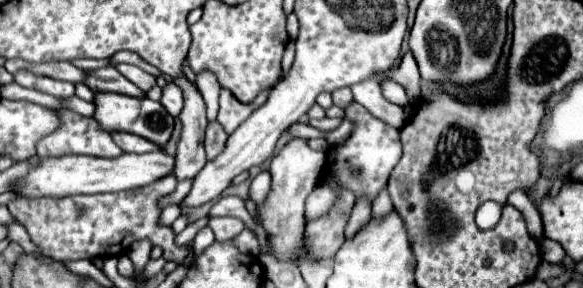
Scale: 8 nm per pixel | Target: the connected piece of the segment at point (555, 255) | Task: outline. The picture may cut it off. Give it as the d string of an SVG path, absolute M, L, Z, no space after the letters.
M543 238L541 242L541 252L543 252L543 260L551 262L551 264L561 264L563 258L565 258L565 250L561 244L555 244L553 240L547 240Z

